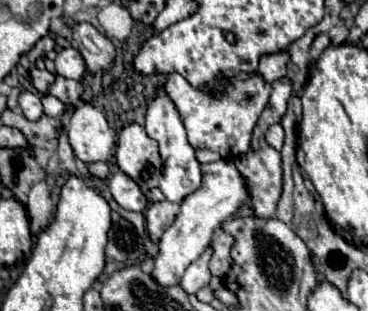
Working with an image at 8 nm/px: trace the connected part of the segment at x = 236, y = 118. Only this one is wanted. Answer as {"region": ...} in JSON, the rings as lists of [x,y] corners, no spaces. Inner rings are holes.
{"region":[[[170,73],[164,83],[166,83],[166,91],[170,91],[170,99],[174,99],[182,115],[188,133],[188,143],[194,149],[216,151],[222,155],[222,159],[236,159],[238,155],[250,149],[252,129],[270,99],[270,83],[266,83],[260,73],[254,75],[238,73],[234,77],[226,77],[220,73],[216,77],[216,87],[220,91],[204,91],[192,87],[178,73]]]}

